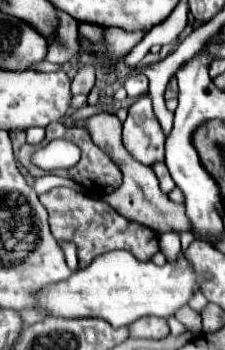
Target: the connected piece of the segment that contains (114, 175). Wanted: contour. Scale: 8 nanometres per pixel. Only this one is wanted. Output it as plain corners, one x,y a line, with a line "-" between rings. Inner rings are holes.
60,121
50,123
46,127
46,143
52,139
68,139
76,143
82,149
82,159
76,167
72,169
58,169
56,175
74,179
76,183
90,183
90,187
102,185
104,189
118,189
122,183
122,173
118,165
100,149
92,143
88,131
84,127
74,127
66,129

